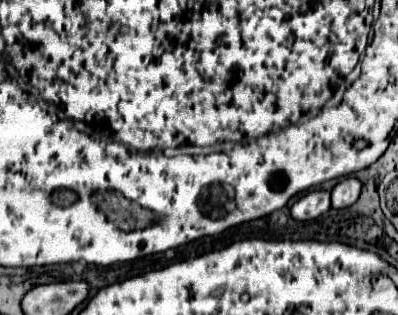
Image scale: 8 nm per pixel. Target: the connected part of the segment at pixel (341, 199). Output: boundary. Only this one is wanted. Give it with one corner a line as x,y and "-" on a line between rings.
344,178
332,188
332,208
348,208
360,196
360,180
358,178

